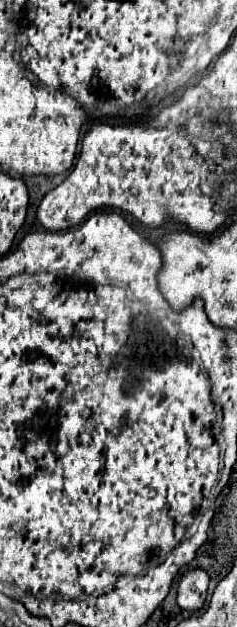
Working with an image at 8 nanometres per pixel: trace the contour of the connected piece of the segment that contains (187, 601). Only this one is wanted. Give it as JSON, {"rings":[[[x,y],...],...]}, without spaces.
{"rings":[[[201,568],[185,570],[177,582],[177,604],[185,610],[197,610],[203,606],[207,596],[209,576]]]}

